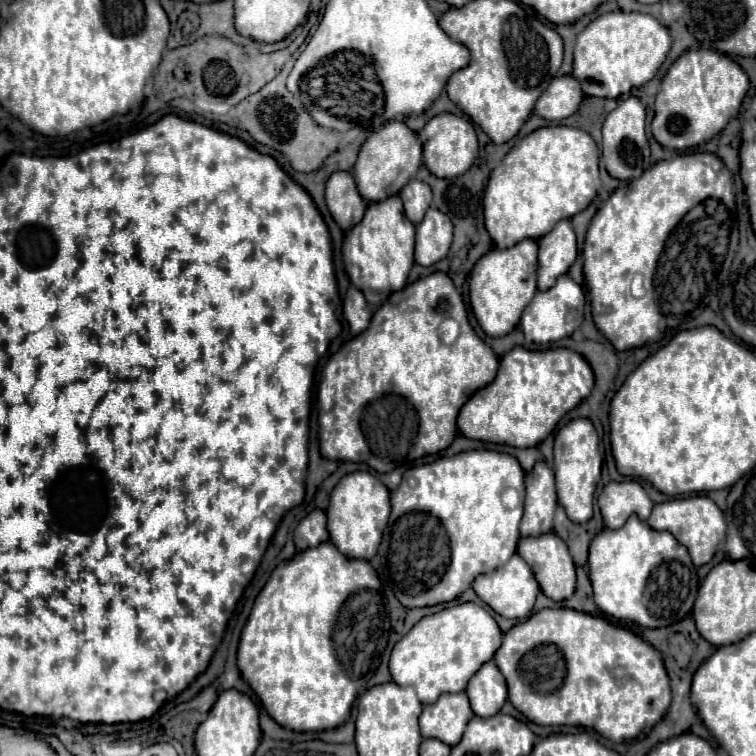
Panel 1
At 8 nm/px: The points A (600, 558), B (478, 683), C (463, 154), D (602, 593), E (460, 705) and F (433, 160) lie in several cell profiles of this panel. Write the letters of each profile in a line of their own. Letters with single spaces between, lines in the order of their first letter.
A D
B
C F
E

